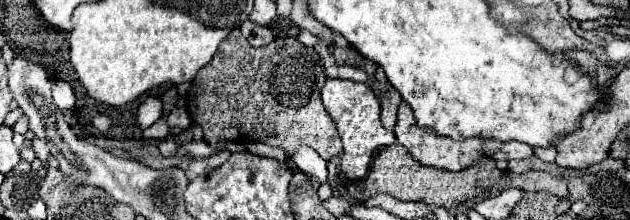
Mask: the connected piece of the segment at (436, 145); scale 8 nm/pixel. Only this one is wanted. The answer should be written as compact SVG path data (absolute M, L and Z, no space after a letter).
M407 103L399 105L399 115L397 115L397 123L395 123L393 131L395 131L399 145L403 145L415 161L419 161L427 167L437 167L437 169L445 169L445 171L459 171L459 169L465 169L467 165L471 165L471 161L477 161L483 157L483 153L479 153L481 143L483 143L483 141L479 141L479 137L477 139L451 141L449 137L439 137L439 135L431 133L429 129L421 129Z

